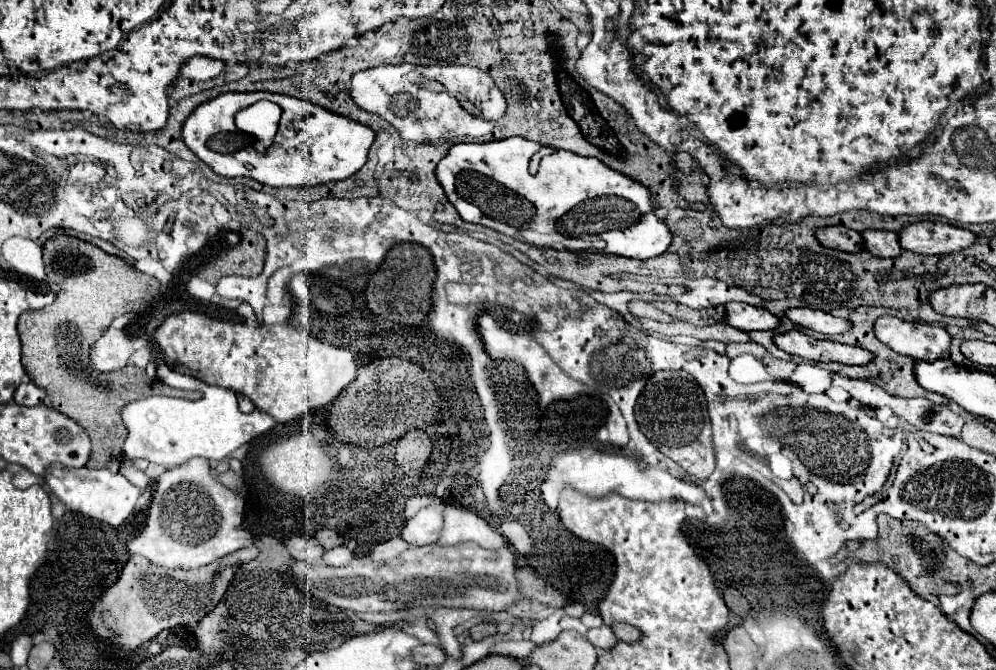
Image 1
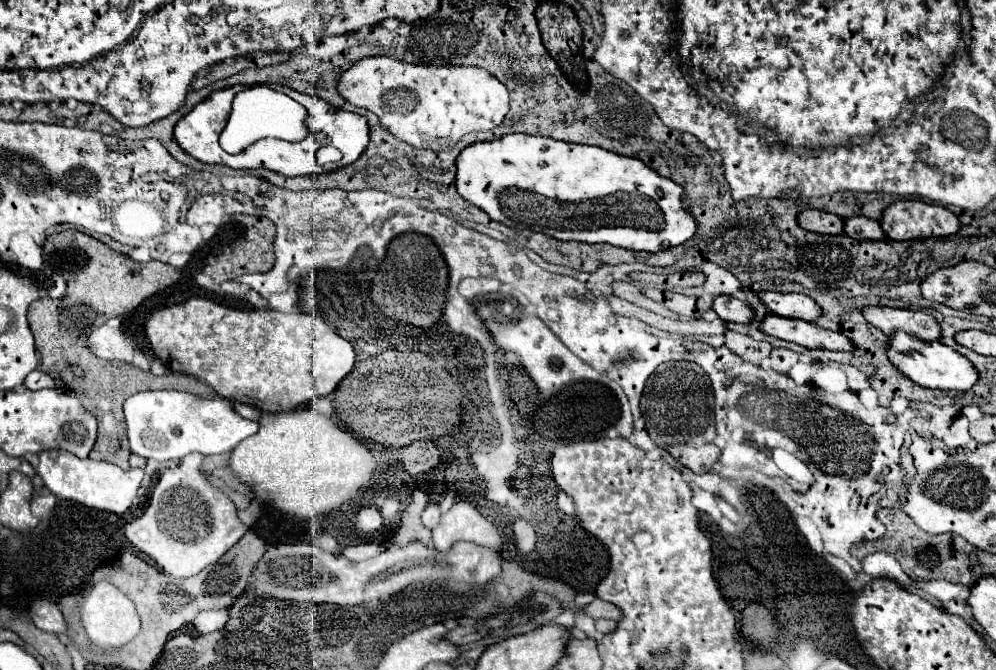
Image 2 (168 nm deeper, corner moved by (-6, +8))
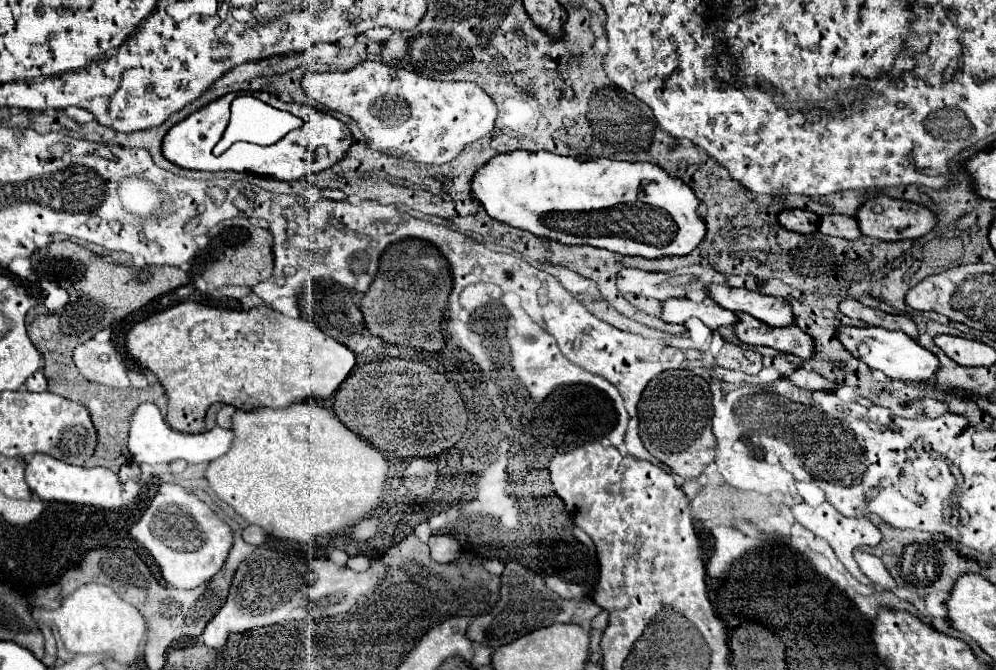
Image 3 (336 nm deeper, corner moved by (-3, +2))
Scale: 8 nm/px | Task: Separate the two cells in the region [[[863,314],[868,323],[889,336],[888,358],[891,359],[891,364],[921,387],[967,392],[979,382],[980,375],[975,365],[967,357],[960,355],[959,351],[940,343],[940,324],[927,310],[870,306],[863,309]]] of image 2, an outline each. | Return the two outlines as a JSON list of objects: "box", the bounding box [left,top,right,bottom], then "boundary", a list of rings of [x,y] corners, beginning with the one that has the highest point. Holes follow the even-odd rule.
[{"box":[863,306,940,343],"boundary":[[[870,306],[863,309],[863,314],[868,323],[888,336],[895,335],[896,331],[905,331],[923,343],[932,343],[940,339],[940,324],[927,310]]]},{"box":[888,331,980,392],"boundary":[[[896,331],[896,334],[889,336],[889,338],[888,358],[891,359],[891,364],[895,365],[900,373],[903,373],[921,387],[967,392],[971,391],[979,382],[980,375],[975,365],[967,357],[960,355],[959,351],[943,345],[939,340],[923,343],[918,338],[908,335],[905,331]]]}]

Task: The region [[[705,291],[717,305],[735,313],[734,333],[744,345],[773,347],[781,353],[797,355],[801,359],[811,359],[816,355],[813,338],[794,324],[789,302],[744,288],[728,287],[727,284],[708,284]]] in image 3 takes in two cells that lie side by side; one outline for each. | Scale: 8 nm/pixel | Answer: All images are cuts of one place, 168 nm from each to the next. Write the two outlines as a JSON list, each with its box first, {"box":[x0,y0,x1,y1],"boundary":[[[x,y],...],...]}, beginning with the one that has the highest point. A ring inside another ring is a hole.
[{"box":[706,284,794,327],"boundary":[[[708,284],[706,295],[733,313],[745,312],[772,327],[794,324],[789,302],[744,288],[732,288],[727,284]]]},{"box":[734,312,816,359],"boundary":[[[737,312],[734,333],[744,345],[764,345],[781,353],[797,355],[801,359],[811,359],[816,355],[813,338],[792,324],[786,327],[772,327],[758,321],[749,313]]]}]

